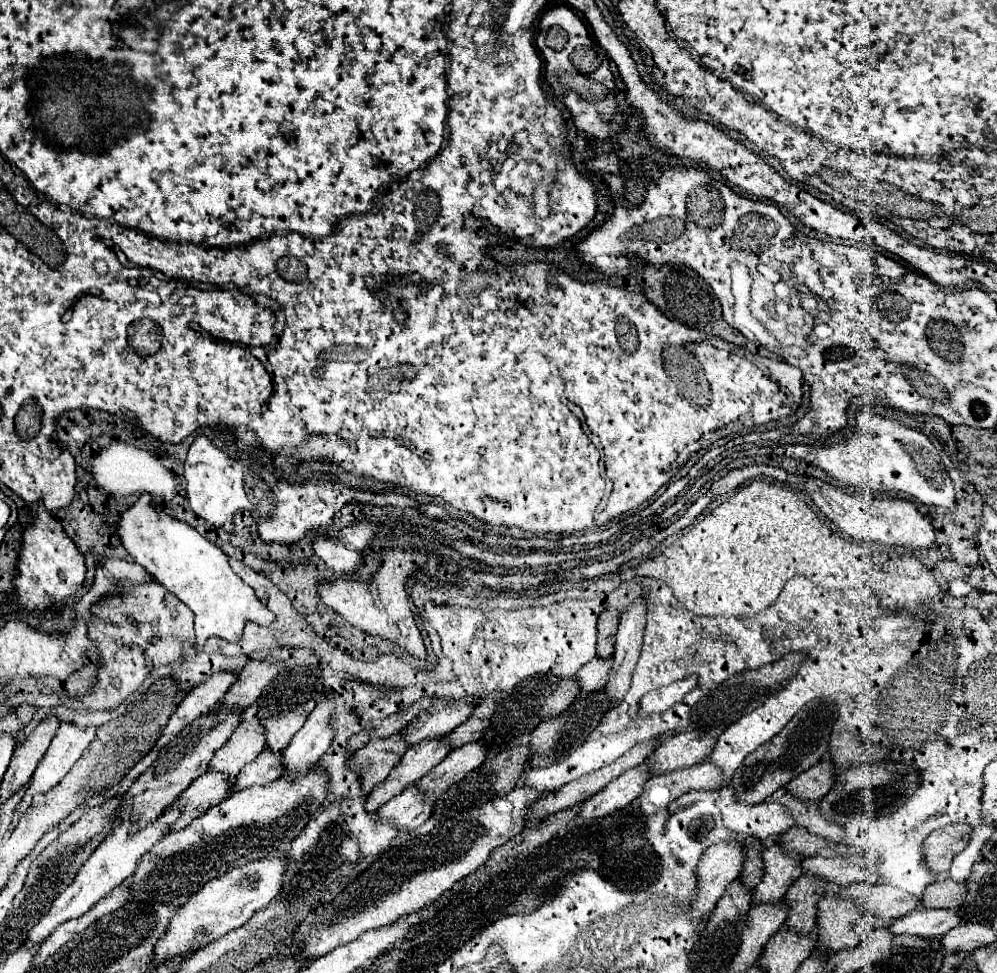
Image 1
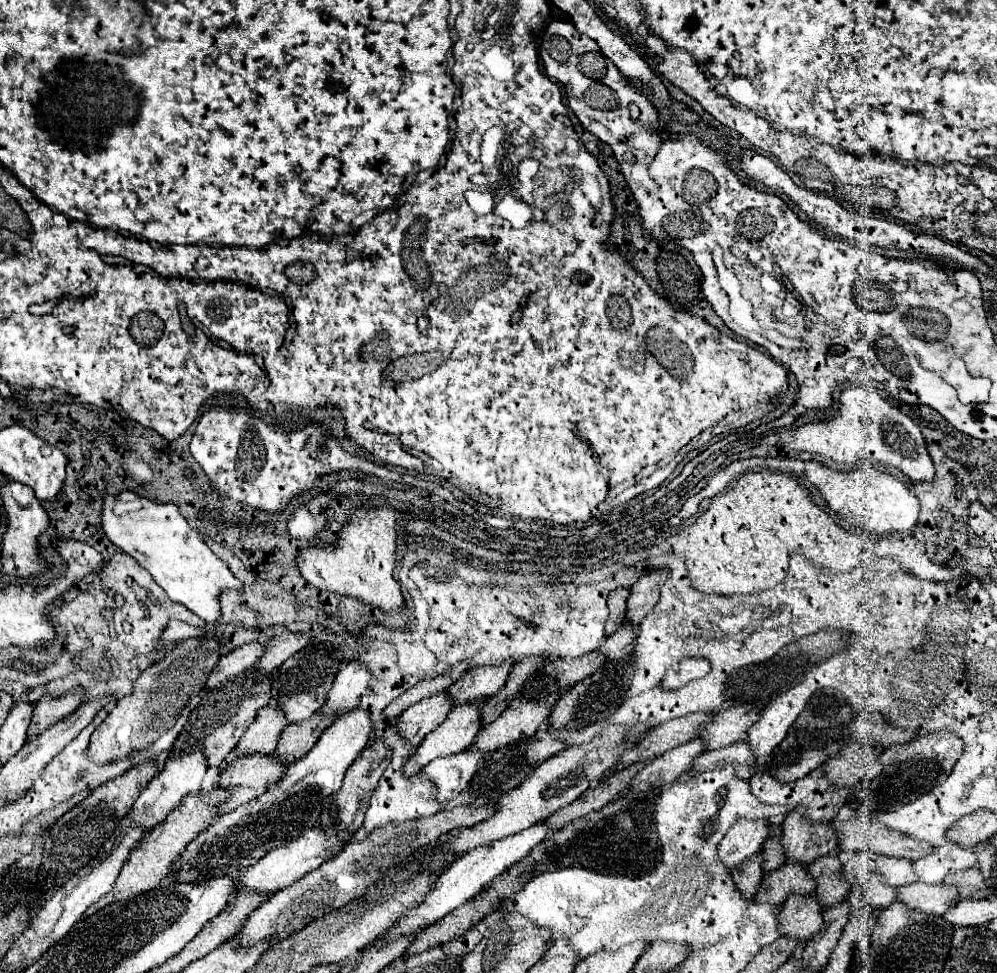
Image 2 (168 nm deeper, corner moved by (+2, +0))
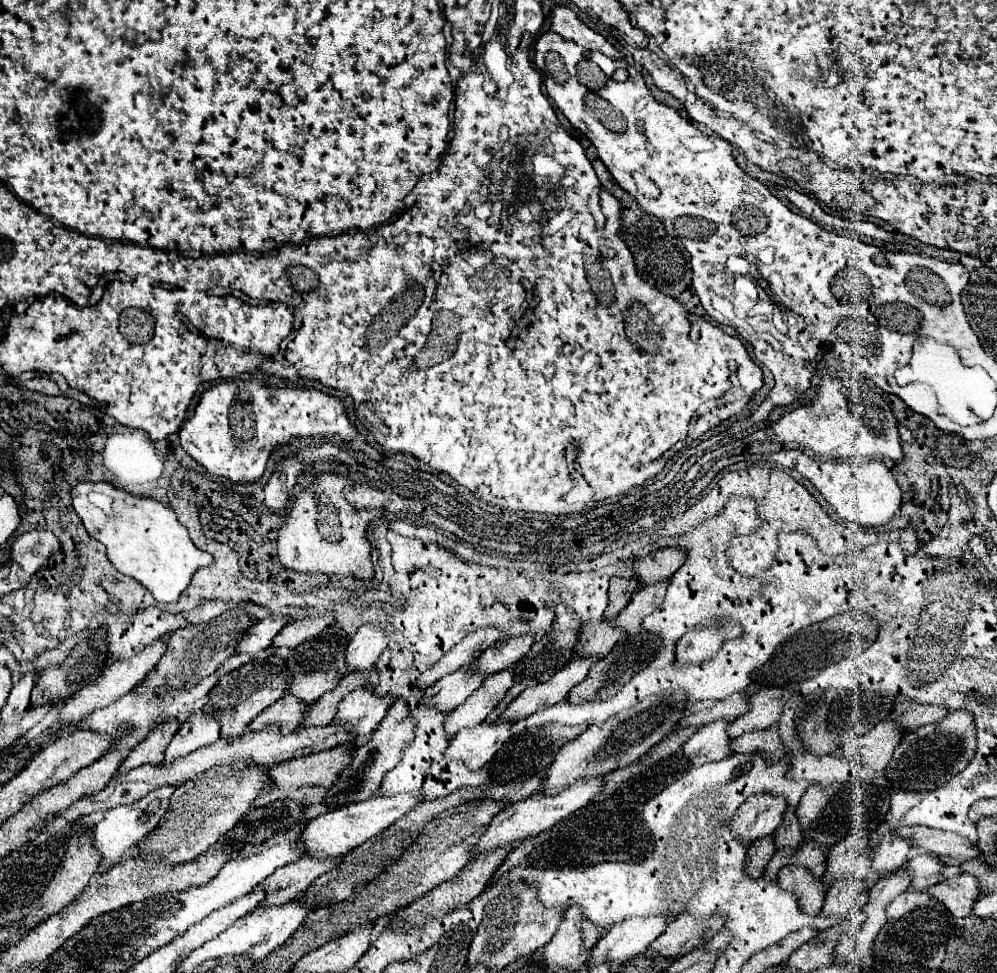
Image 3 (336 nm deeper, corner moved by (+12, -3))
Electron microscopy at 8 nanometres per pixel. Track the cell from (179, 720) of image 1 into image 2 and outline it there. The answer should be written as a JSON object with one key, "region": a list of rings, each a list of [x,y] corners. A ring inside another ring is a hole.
{"region":[[[252,641],[252,643],[246,643],[246,645],[236,647],[234,651],[226,653],[226,655],[222,655],[220,663],[214,667],[214,673],[210,673],[206,687],[212,689],[214,685],[222,685],[228,677],[238,675],[238,673],[254,667],[262,657],[264,647],[266,647],[266,643]]]}

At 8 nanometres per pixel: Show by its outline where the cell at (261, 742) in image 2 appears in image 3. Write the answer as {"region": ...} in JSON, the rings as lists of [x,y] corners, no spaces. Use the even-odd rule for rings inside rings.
{"region":[[[284,694],[280,700],[270,704],[264,712],[260,712],[260,716],[256,716],[256,720],[252,720],[248,730],[258,732],[268,726],[278,726],[280,734],[288,734],[298,728],[304,712],[308,712],[308,706],[300,704],[294,696]]]}

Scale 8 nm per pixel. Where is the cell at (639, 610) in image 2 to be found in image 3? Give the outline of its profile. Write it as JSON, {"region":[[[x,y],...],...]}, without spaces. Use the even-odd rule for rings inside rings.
{"region":[[[664,548],[646,558],[638,558],[634,562],[634,578],[640,584],[652,586],[656,582],[668,580],[680,568],[682,562],[684,562],[684,550]]]}

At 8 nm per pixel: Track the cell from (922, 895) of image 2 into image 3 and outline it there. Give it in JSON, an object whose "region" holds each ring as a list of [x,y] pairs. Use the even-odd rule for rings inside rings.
{"region":[[[956,874],[940,884],[928,888],[928,894],[936,898],[948,912],[956,918],[966,918],[972,912],[974,900],[978,900],[980,890],[976,878],[970,874]]]}

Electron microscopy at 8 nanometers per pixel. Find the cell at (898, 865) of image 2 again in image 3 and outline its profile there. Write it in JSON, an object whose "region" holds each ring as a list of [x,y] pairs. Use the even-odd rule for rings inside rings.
{"region":[[[918,854],[914,858],[906,860],[906,872],[910,874],[910,888],[912,890],[926,890],[932,884],[938,884],[942,880],[942,864],[928,854]]]}

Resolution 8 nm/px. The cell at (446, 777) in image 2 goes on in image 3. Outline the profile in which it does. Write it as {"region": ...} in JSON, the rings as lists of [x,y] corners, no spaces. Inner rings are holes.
{"region":[[[484,722],[478,724],[476,728],[458,732],[450,740],[450,746],[446,748],[444,756],[462,762],[464,766],[468,766],[468,770],[474,772],[482,768],[508,738],[510,738],[508,722],[496,726],[492,722]]]}

